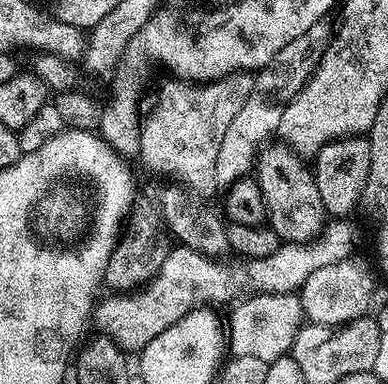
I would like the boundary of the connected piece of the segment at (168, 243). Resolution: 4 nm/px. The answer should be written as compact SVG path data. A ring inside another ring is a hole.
M137 199L128 210L122 231L110 254L110 262L106 262L104 284L112 287L112 290L133 290L146 285L159 272L173 247L174 241L164 225L159 203L155 199Z

